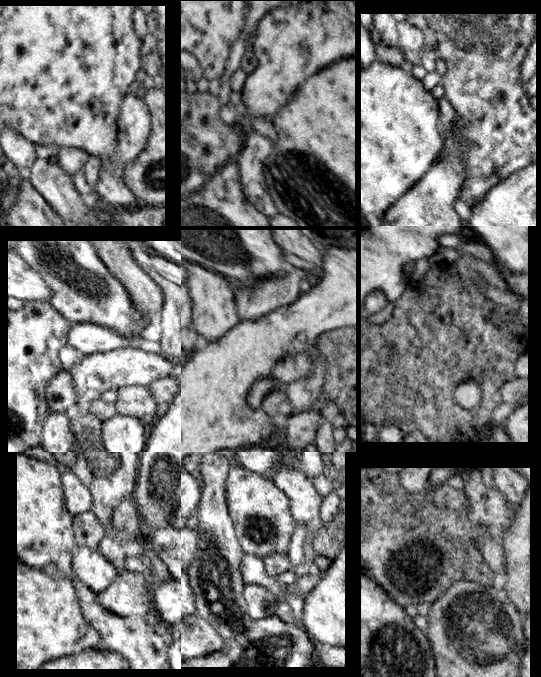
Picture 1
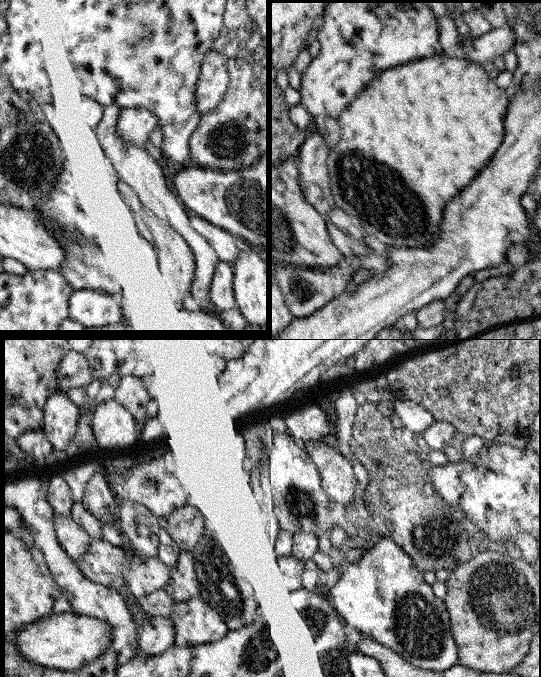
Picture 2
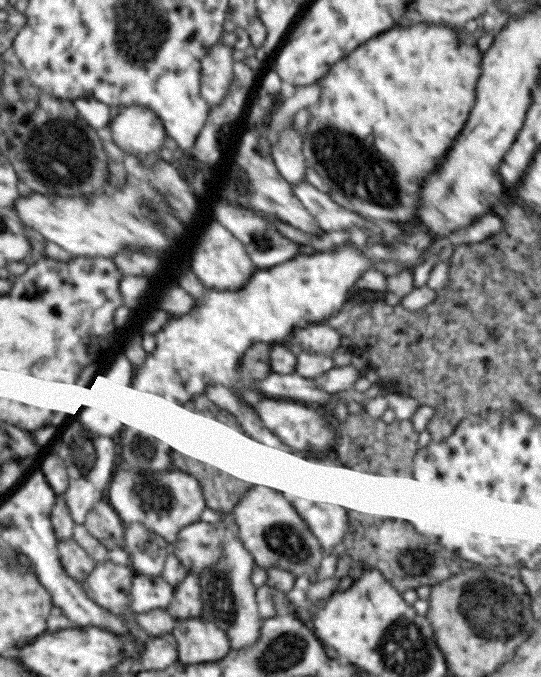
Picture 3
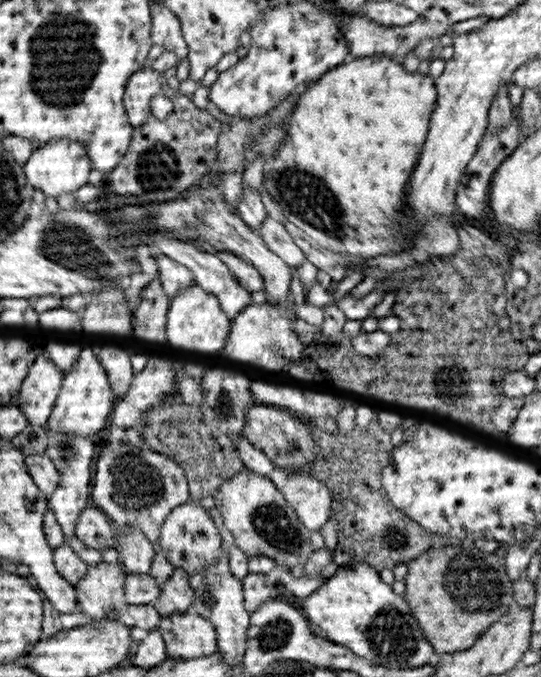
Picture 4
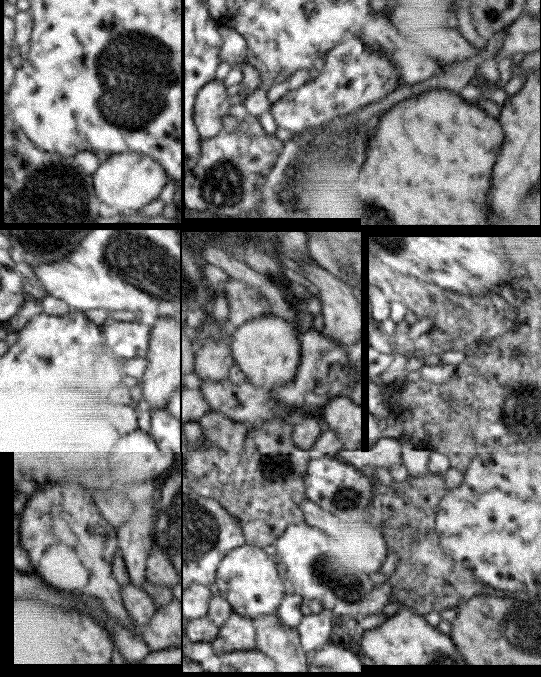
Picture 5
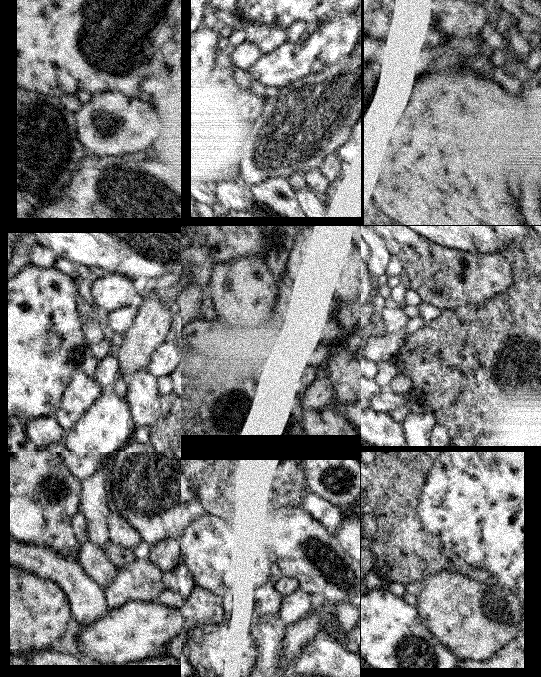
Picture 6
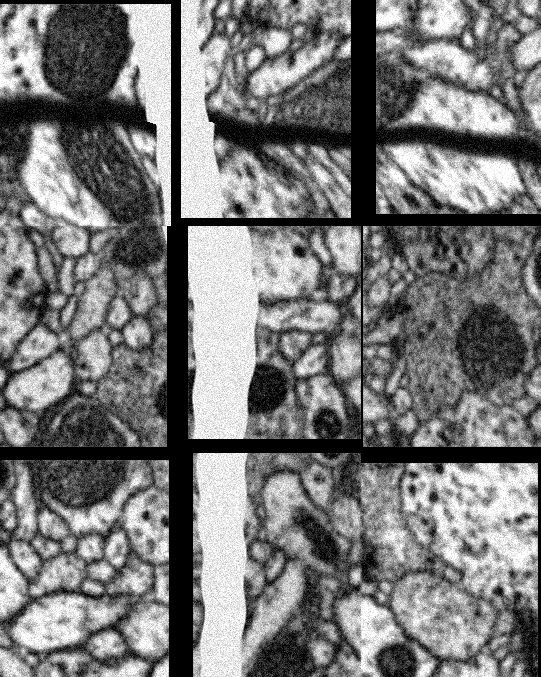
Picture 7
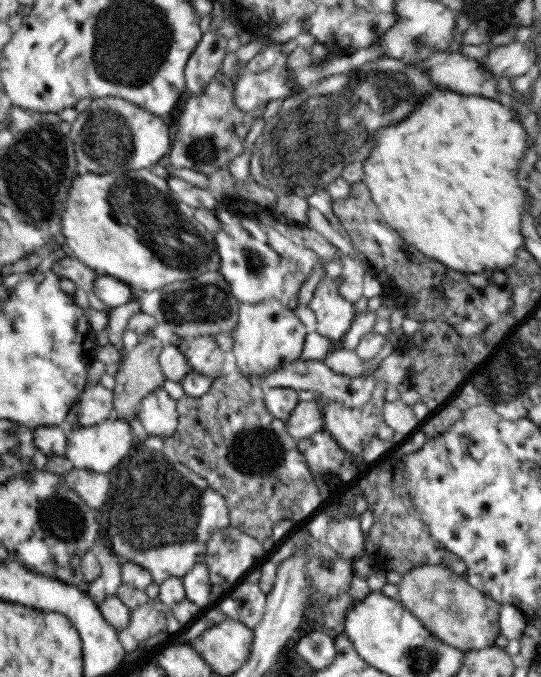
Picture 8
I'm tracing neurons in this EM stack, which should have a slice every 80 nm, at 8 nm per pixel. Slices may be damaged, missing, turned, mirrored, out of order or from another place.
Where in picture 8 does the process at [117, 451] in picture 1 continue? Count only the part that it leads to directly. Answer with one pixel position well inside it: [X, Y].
[97, 448]

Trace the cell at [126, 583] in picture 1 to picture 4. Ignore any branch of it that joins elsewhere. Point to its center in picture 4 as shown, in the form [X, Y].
[100, 595]

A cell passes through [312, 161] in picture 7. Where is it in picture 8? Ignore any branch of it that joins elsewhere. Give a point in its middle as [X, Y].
[349, 276]

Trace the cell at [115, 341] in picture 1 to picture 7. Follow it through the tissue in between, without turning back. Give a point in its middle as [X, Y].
[72, 240]

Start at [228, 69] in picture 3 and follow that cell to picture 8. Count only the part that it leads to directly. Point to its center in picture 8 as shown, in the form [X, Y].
[201, 67]

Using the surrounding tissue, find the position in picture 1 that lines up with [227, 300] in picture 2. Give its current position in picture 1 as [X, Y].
[182, 324]

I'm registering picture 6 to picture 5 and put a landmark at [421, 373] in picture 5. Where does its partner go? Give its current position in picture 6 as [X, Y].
[415, 325]

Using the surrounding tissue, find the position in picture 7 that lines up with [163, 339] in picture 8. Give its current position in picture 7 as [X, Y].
[108, 287]

